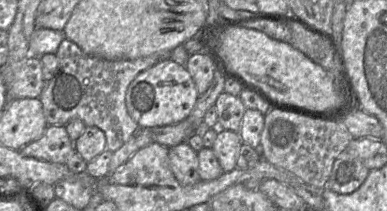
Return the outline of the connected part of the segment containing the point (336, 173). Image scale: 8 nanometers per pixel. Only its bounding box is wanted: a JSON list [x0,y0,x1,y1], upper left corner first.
[325,149,369,194]

